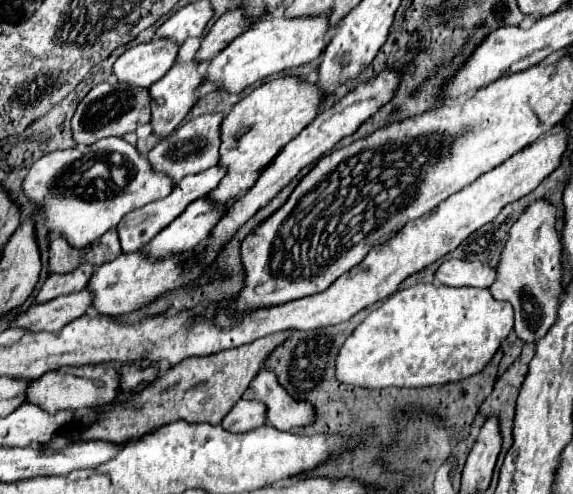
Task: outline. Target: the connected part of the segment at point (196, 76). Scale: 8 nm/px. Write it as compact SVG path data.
M196 61L190 63L178 63L170 69L170 73L166 73L166 77L162 77L162 81L156 81L148 93L150 93L150 103L152 103L152 133L158 137L166 137L170 135L180 121L186 117L186 113L192 109L194 101L196 101L196 93L202 85L202 73L200 73L200 65Z

